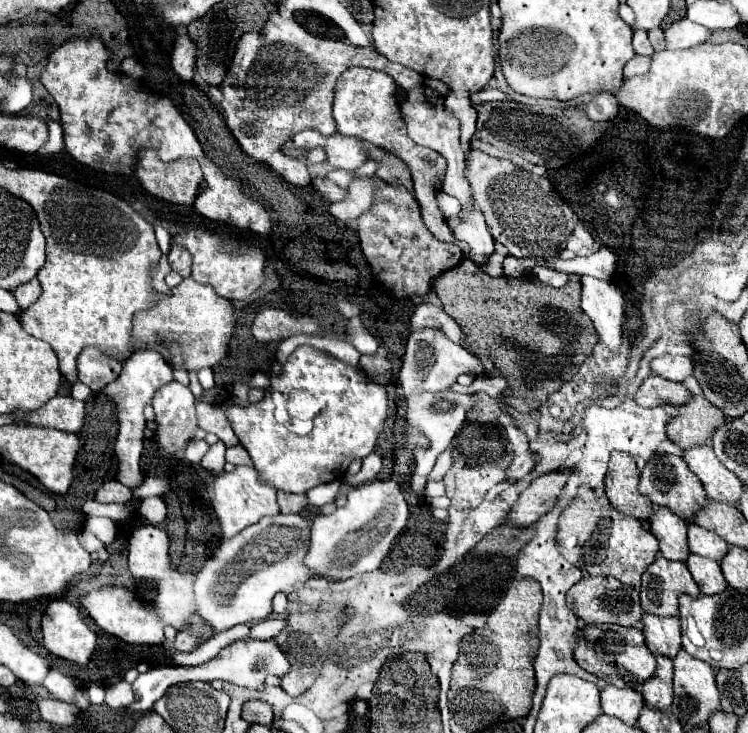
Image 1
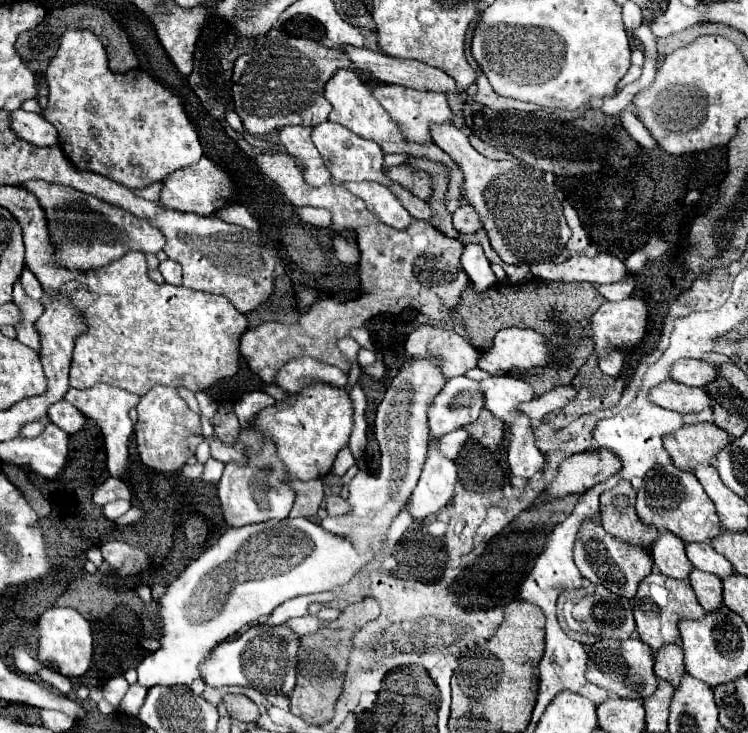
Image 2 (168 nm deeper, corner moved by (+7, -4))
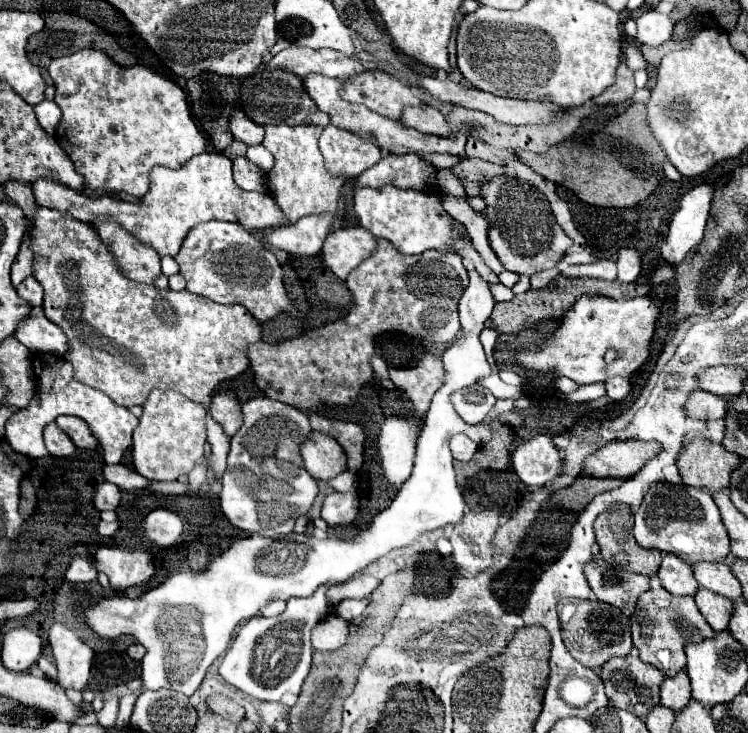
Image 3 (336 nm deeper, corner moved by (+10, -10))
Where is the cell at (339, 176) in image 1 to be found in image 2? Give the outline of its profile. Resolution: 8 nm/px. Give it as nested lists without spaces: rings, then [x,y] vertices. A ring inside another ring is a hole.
[[[351,182],[345,184],[345,188],[359,196],[369,206],[371,214],[383,220],[383,224],[397,230],[407,230],[411,226],[413,216],[403,208],[399,198],[387,186],[379,182]]]

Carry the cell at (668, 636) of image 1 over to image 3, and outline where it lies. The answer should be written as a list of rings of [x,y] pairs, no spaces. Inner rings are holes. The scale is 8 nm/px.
[[[684,670],[676,672],[672,678],[664,678],[660,684],[660,702],[674,712],[680,712],[690,700],[690,680]]]

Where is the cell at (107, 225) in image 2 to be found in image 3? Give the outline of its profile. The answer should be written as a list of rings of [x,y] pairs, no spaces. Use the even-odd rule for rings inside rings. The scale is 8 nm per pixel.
[[[206,152],[194,156],[180,170],[156,166],[156,174],[152,174],[150,182],[150,190],[146,196],[142,196],[142,204],[130,204],[124,200],[116,200],[112,196],[84,196],[68,186],[58,186],[58,182],[46,178],[36,180],[32,192],[38,206],[54,208],[90,226],[94,226],[96,218],[112,218],[142,244],[152,246],[160,256],[174,256],[180,250],[186,232],[200,222],[228,220],[238,222],[248,230],[290,224],[272,196],[260,192],[246,192],[236,186],[232,178],[232,162],[222,154]]]

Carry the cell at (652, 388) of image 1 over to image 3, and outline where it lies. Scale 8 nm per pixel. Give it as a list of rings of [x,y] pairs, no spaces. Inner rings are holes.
[[[694,390],[684,404],[684,412],[698,420],[720,420],[726,414],[726,398],[714,396],[704,390]]]

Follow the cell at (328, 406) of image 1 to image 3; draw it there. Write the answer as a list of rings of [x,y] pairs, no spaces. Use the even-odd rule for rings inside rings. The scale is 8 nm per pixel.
[[[312,430],[300,444],[304,468],[316,480],[328,480],[346,470],[346,454],[334,436]]]

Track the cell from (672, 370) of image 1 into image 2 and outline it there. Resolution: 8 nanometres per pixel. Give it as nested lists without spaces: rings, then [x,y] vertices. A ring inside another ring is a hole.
[[[677,360],[671,368],[675,382],[685,386],[707,386],[719,376],[719,366],[703,360]]]

